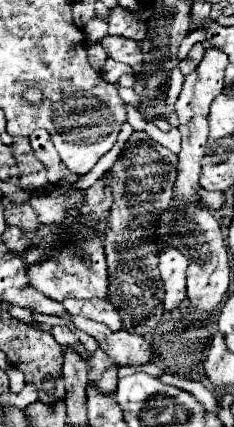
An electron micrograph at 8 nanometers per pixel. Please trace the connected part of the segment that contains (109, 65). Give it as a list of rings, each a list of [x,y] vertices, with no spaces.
[[[113,59],[106,61],[102,70],[102,77],[112,84],[116,84],[121,75],[125,72],[131,72],[132,68],[124,63],[116,62]]]

